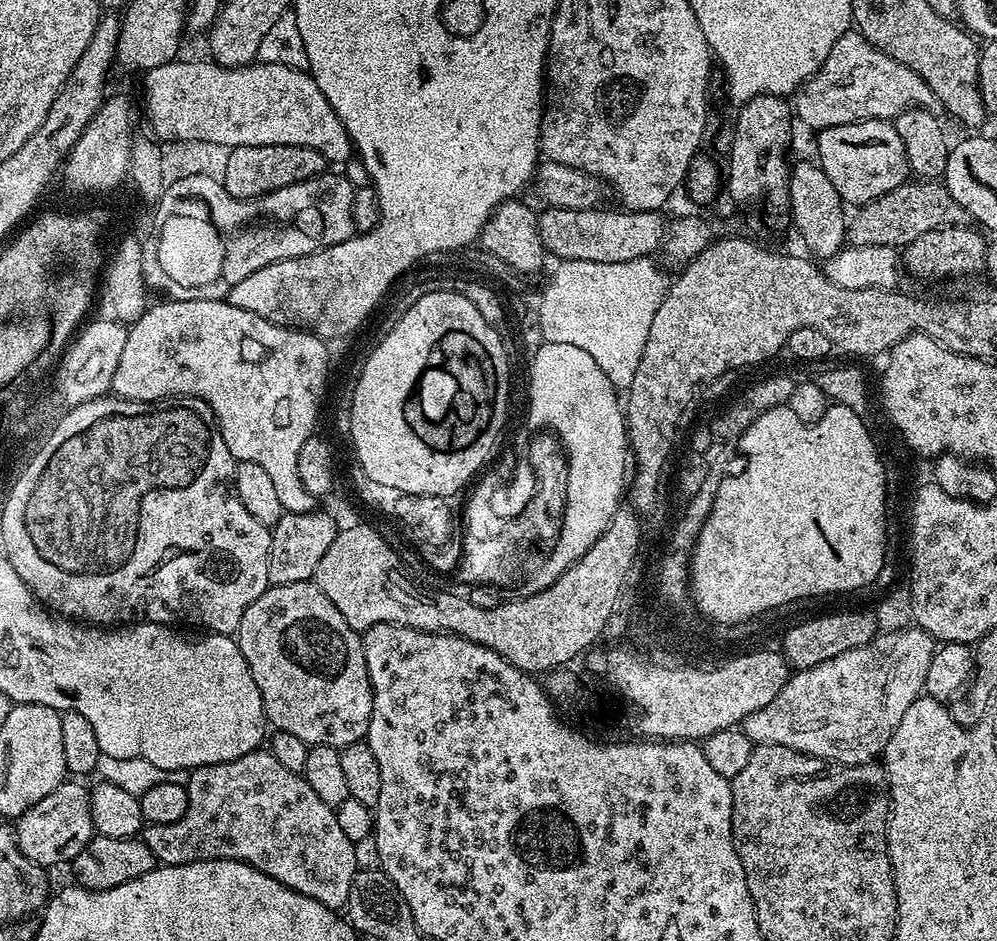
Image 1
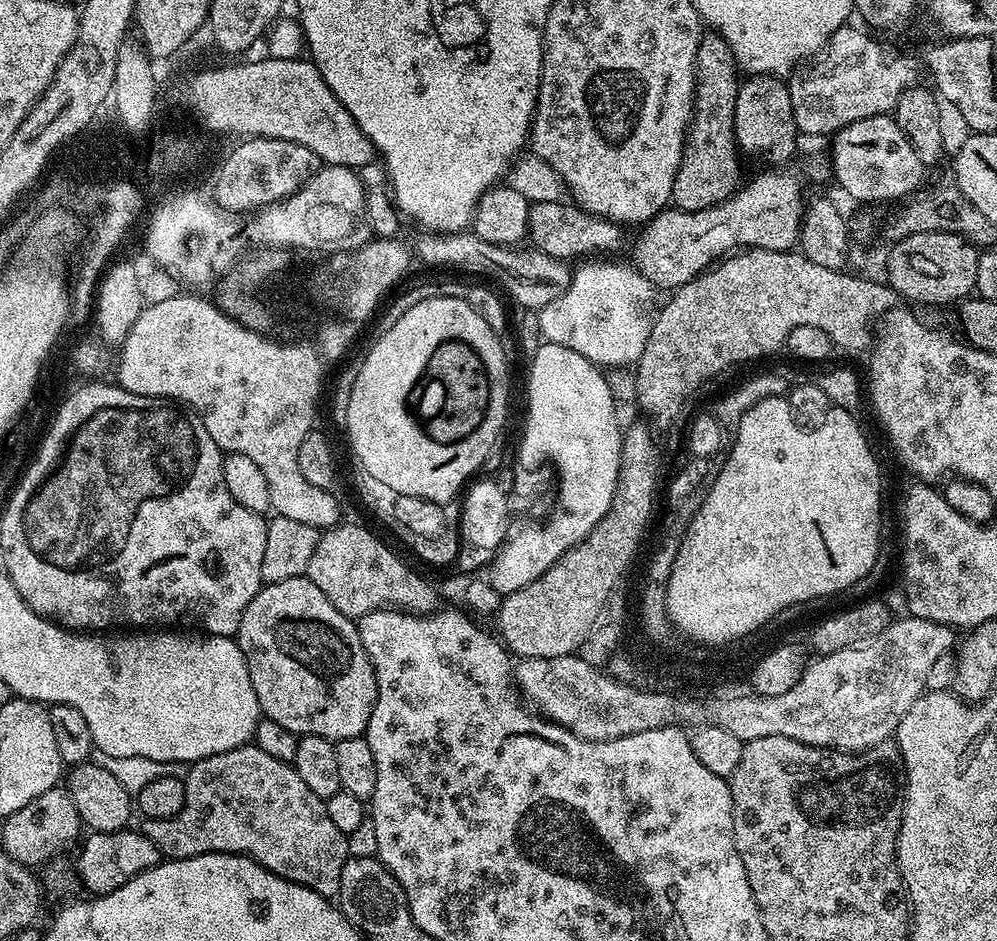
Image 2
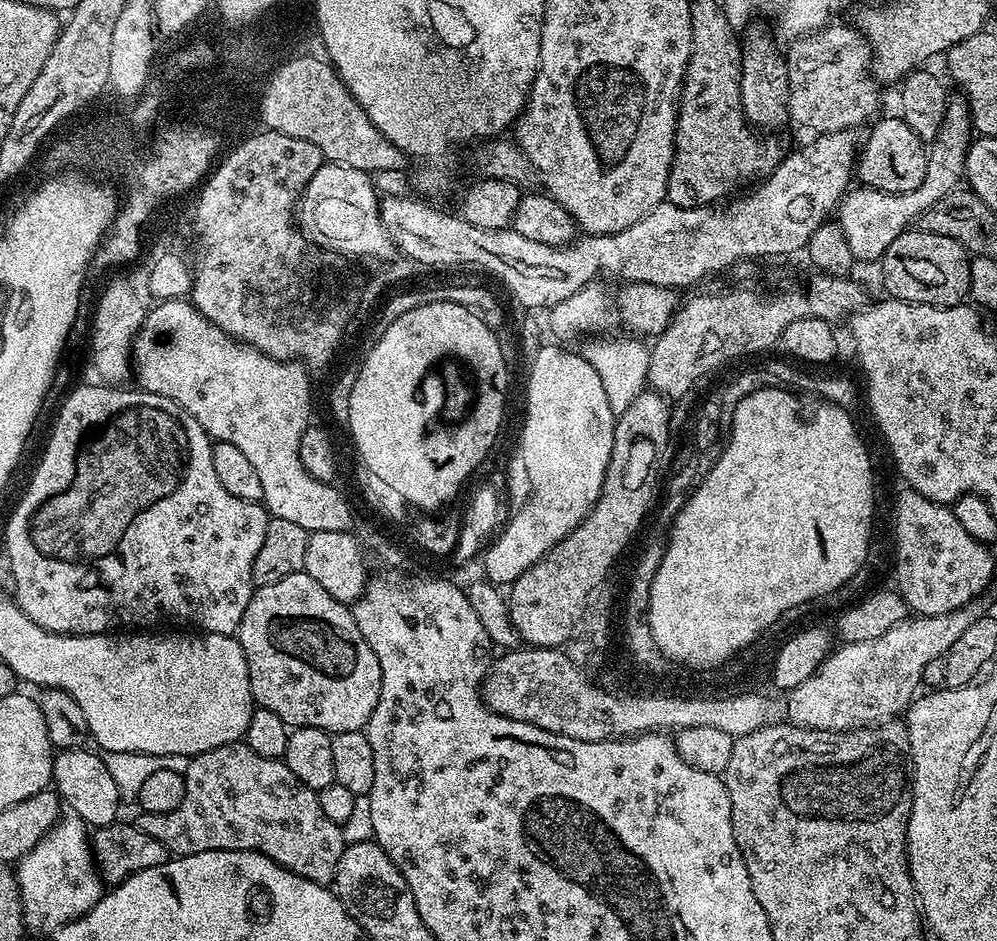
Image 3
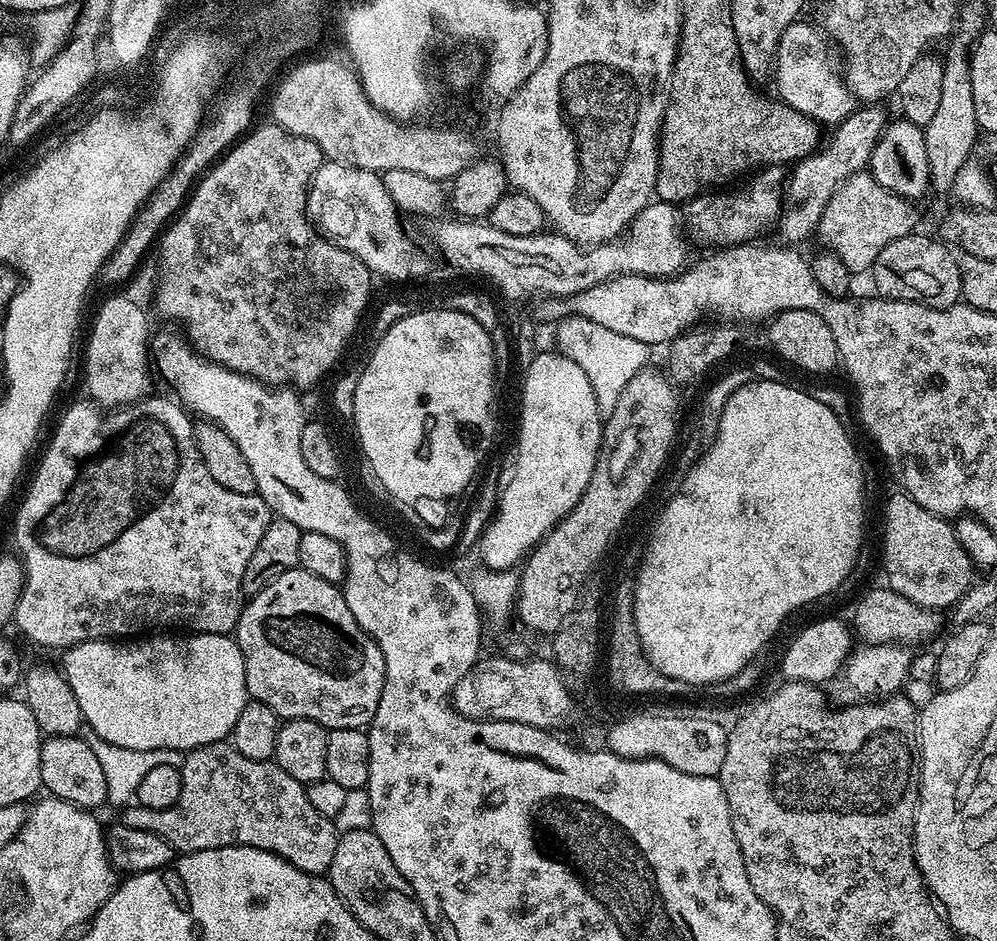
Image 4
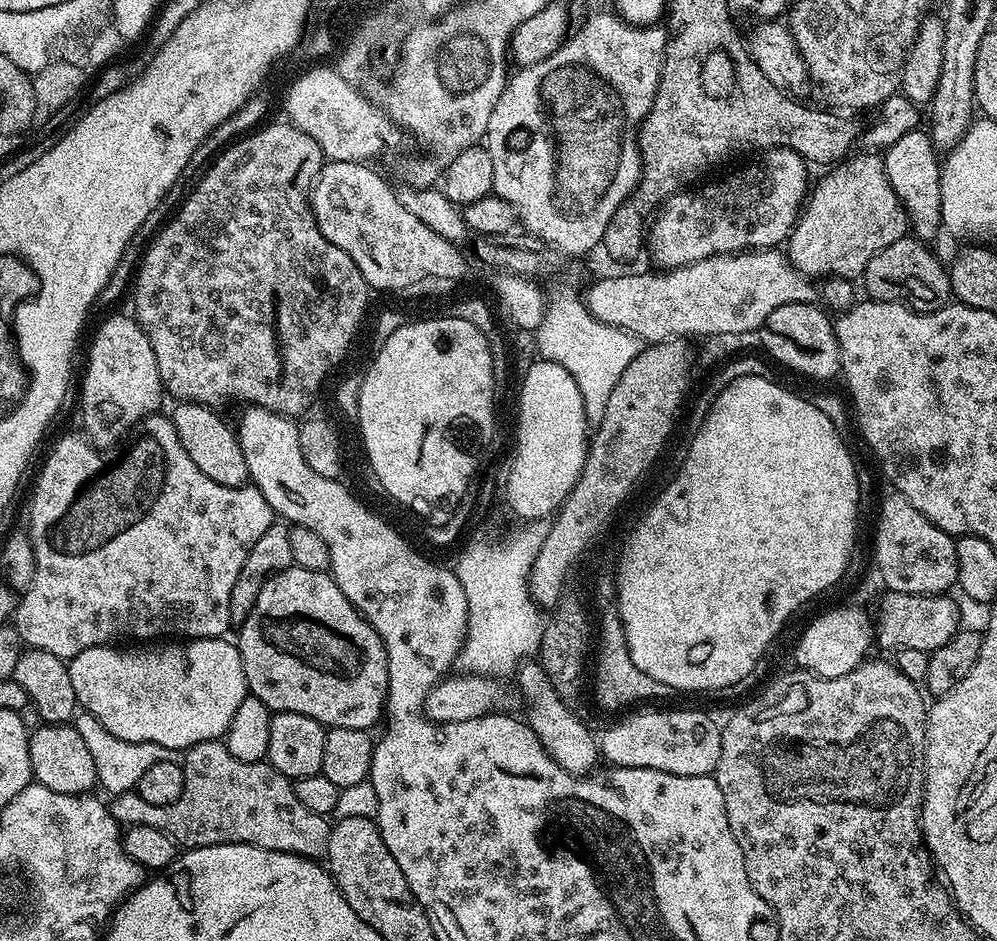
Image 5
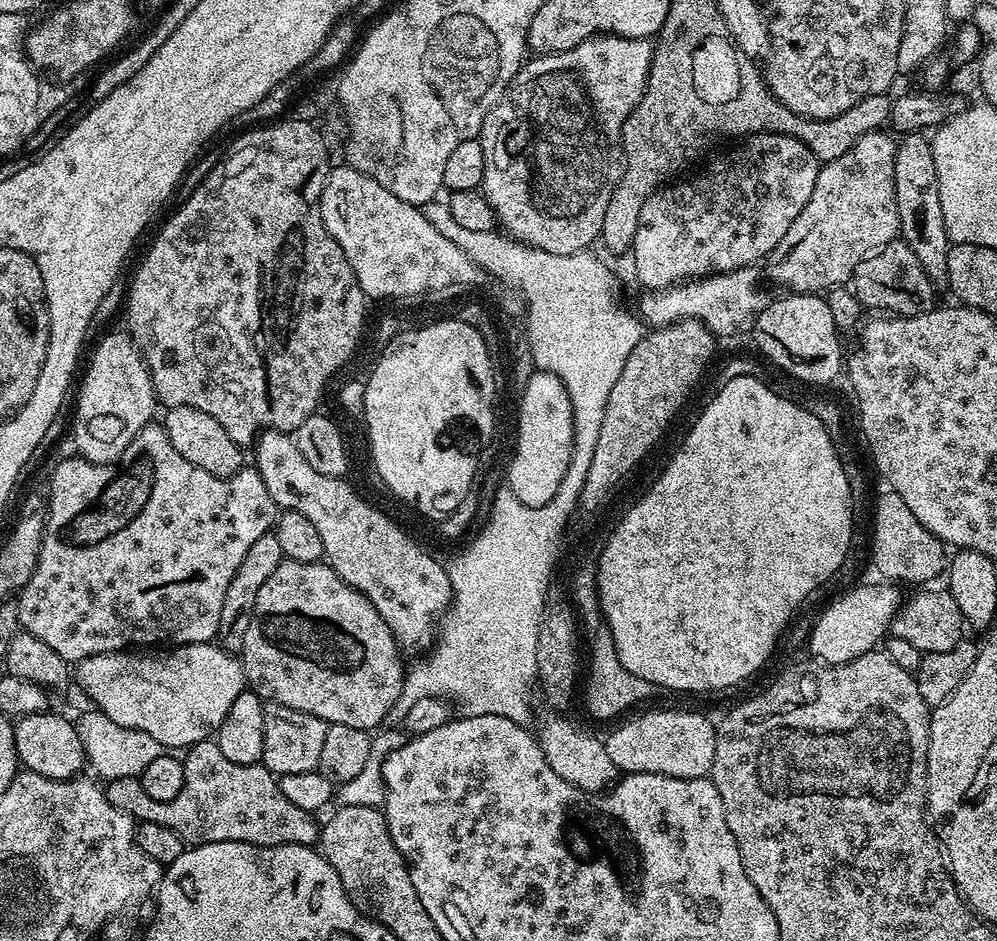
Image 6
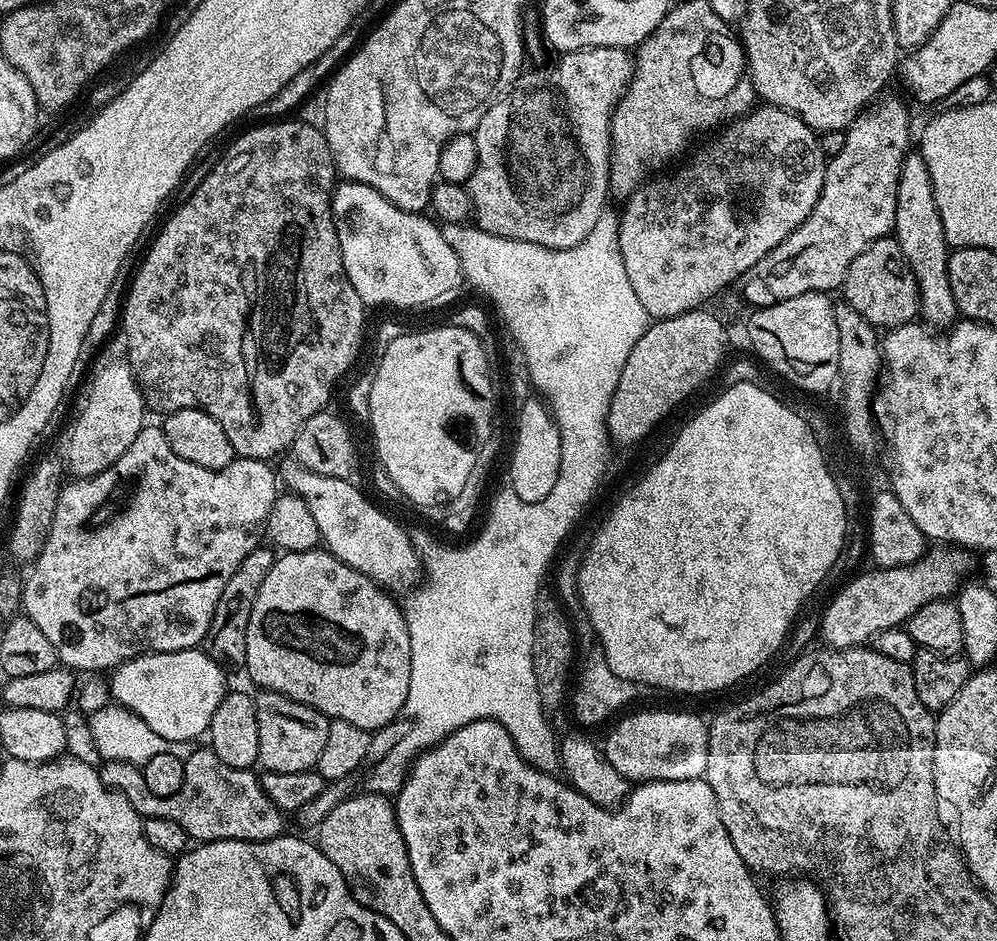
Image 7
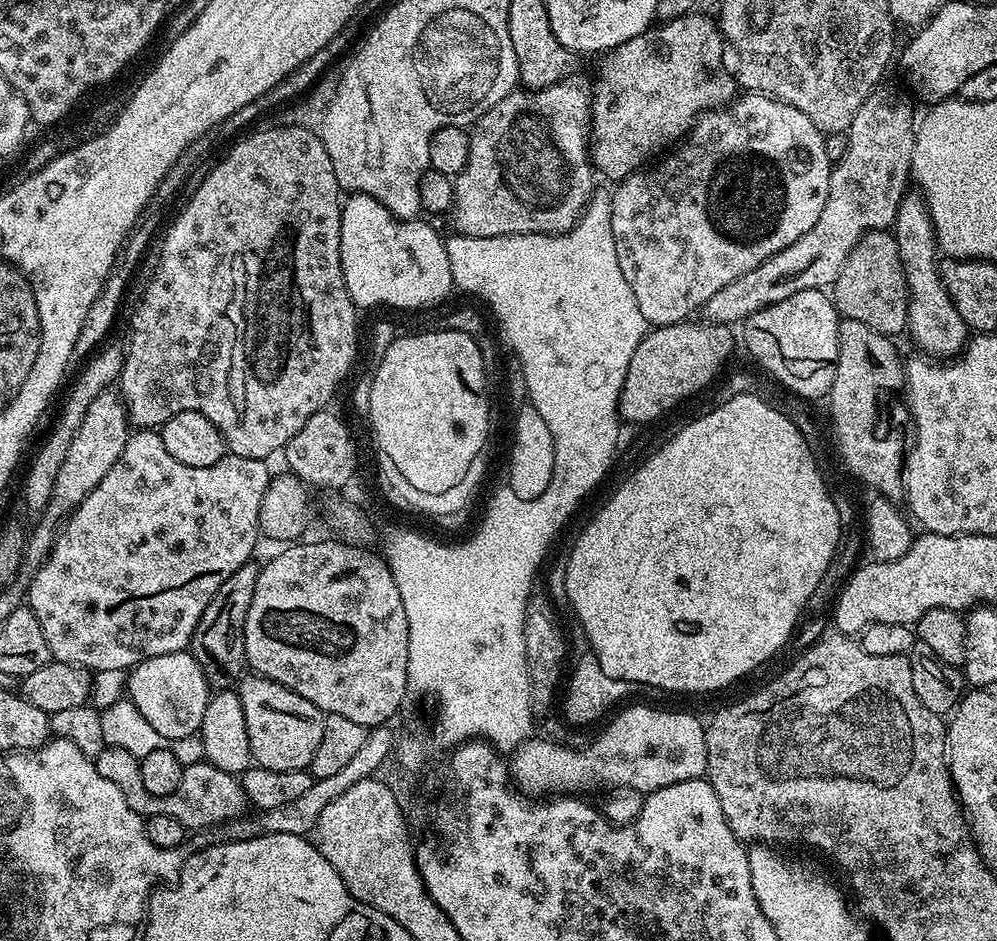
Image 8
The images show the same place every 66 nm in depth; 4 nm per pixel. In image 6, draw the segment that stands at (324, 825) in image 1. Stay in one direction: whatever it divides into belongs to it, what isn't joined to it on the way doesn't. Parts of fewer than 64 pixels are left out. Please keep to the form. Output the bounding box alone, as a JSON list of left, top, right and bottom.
[103,738,317,846]

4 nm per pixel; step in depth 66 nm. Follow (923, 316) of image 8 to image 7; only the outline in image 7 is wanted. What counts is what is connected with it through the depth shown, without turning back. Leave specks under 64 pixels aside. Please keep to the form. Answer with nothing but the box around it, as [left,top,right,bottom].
[894,154,960,330]

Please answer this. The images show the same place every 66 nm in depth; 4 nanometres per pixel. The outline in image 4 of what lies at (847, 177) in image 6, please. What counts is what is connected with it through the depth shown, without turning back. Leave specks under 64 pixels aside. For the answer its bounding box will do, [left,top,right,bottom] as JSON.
[818,170,920,274]

